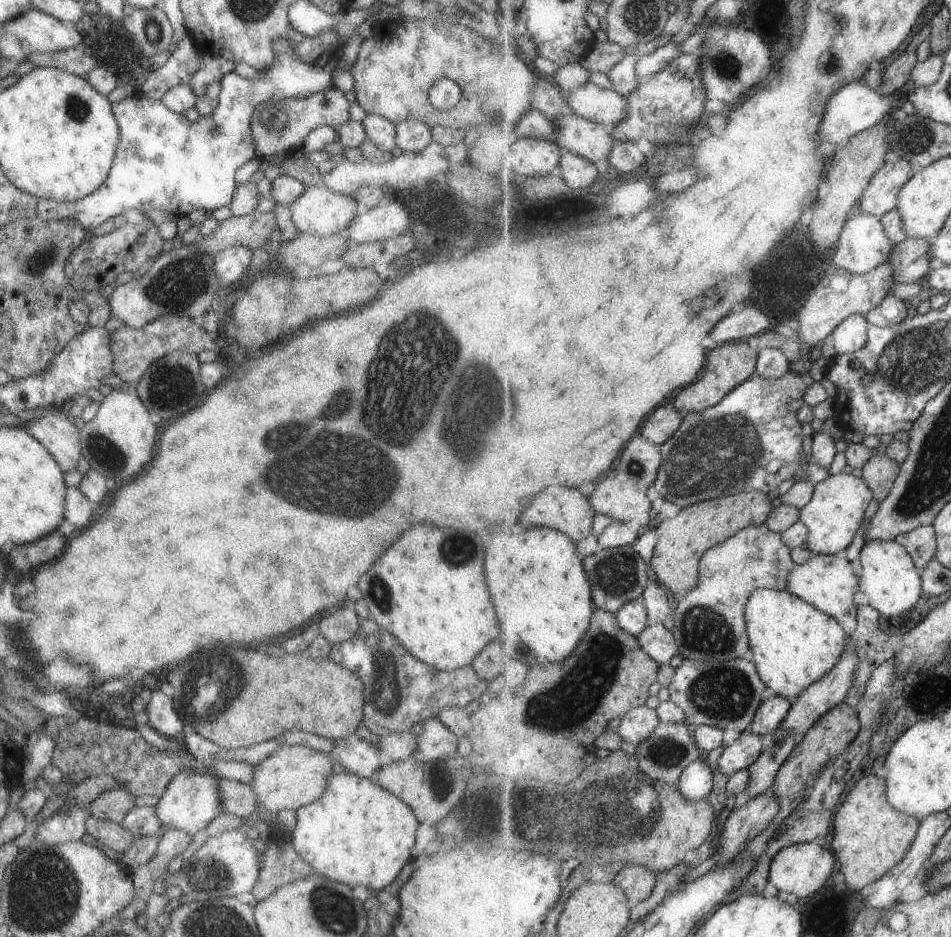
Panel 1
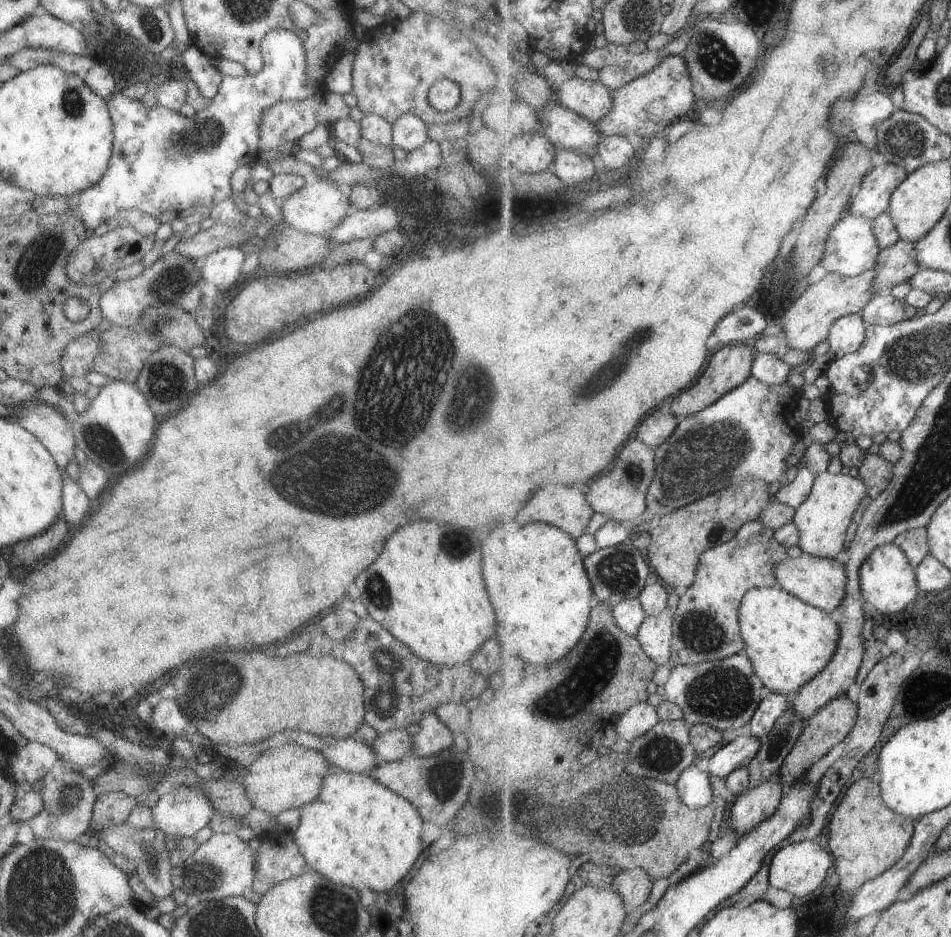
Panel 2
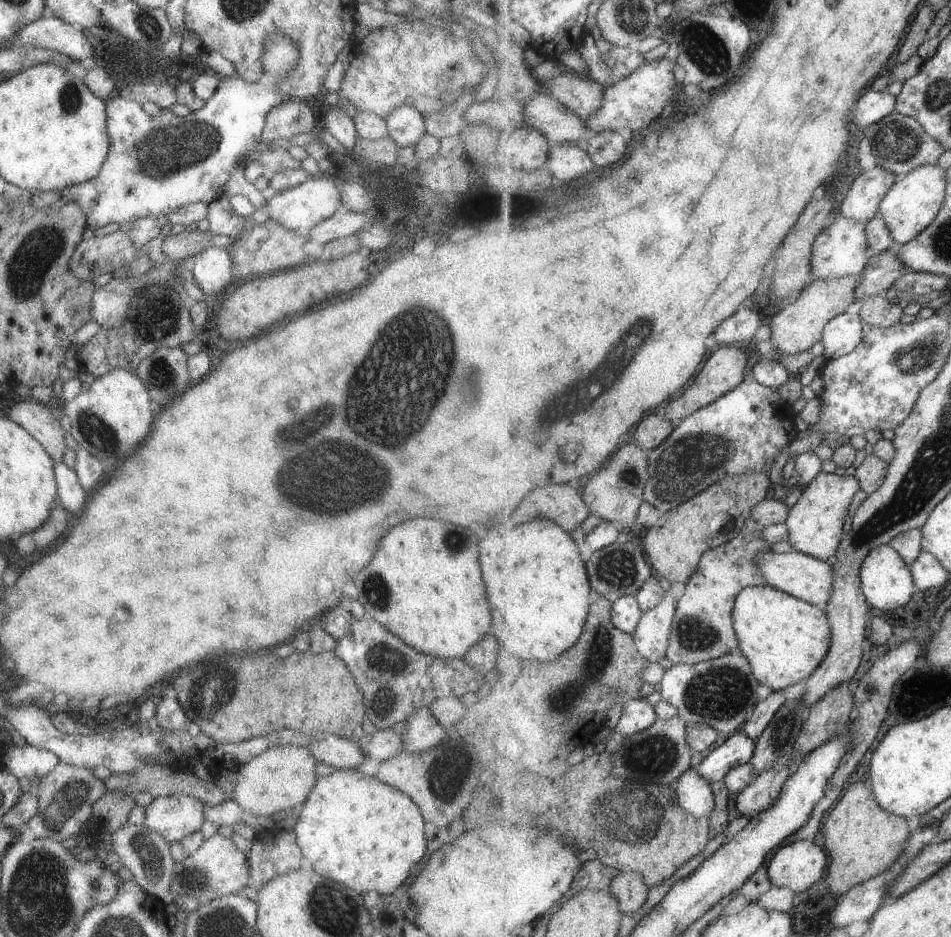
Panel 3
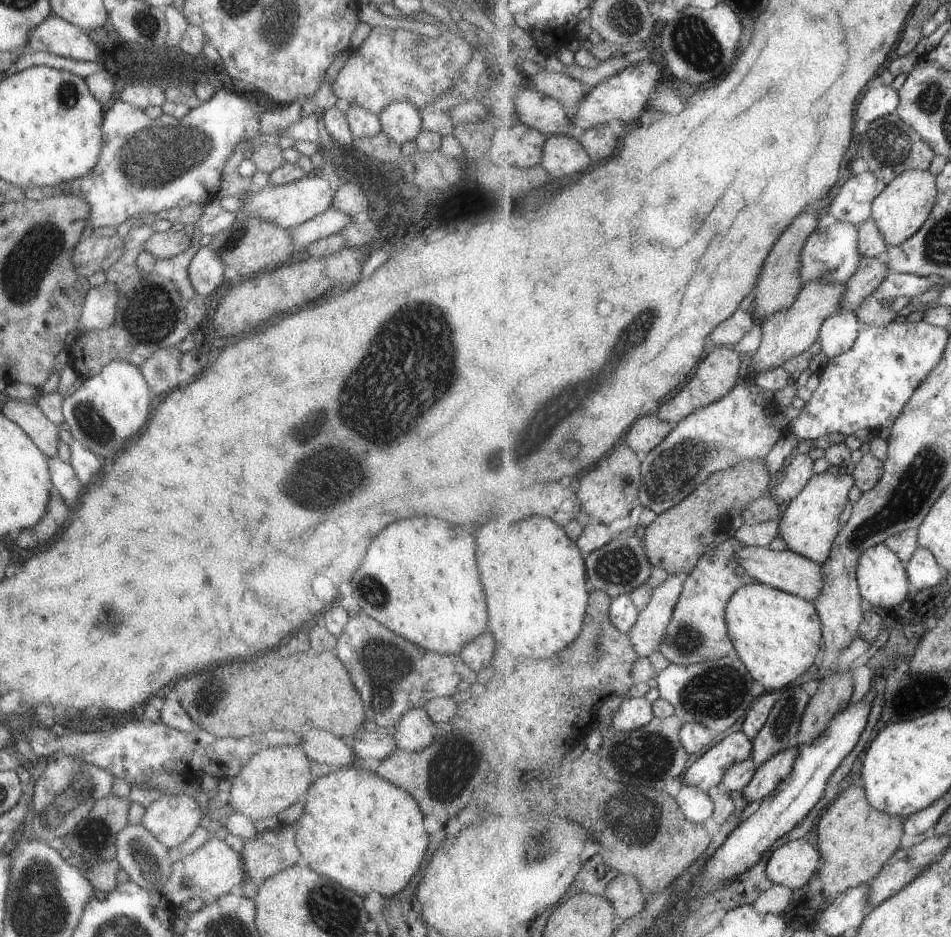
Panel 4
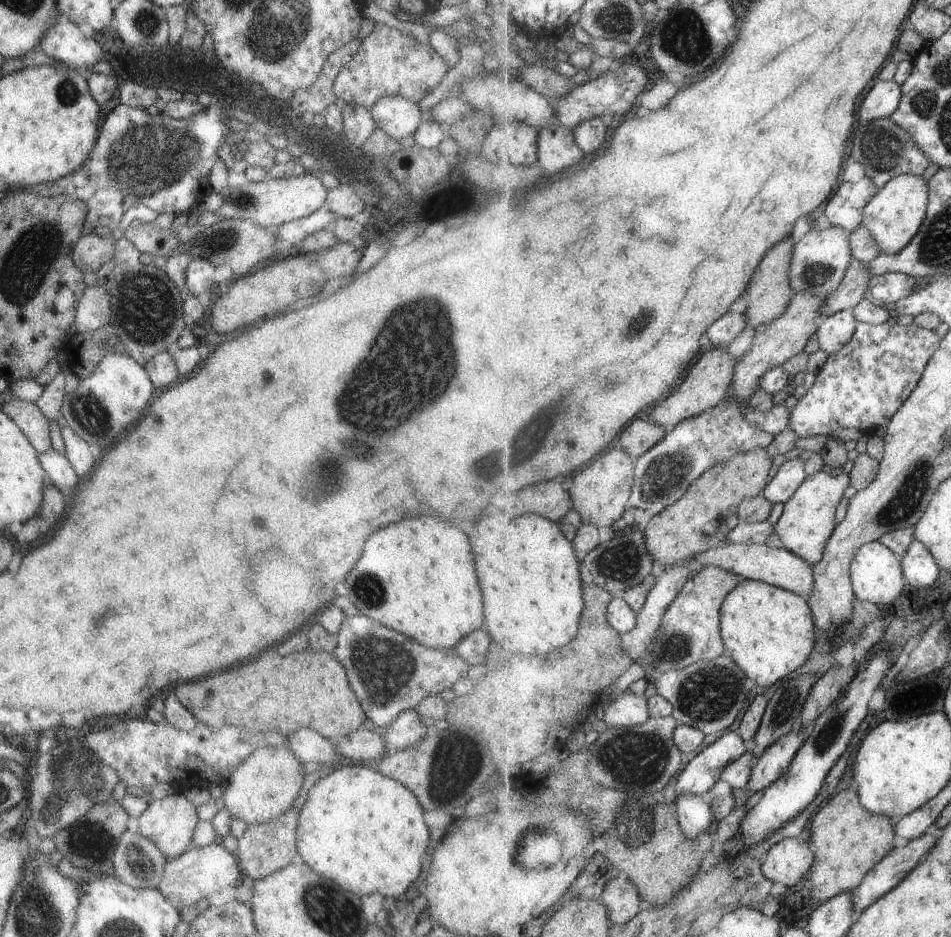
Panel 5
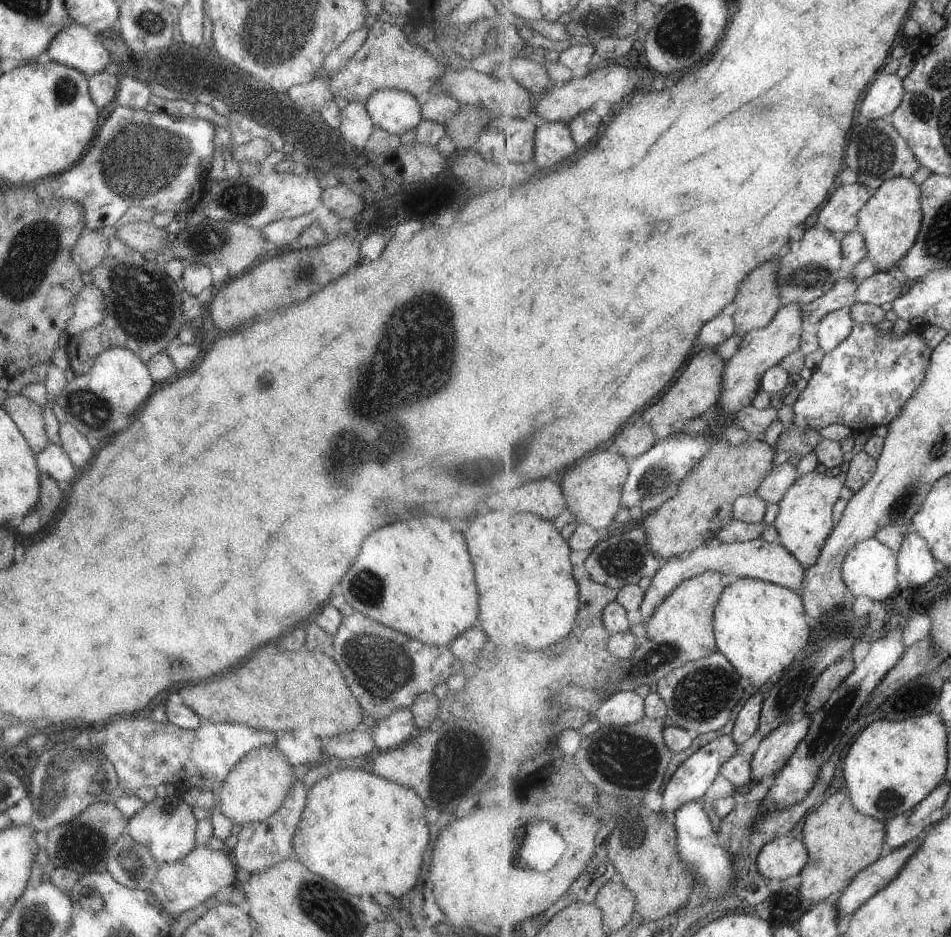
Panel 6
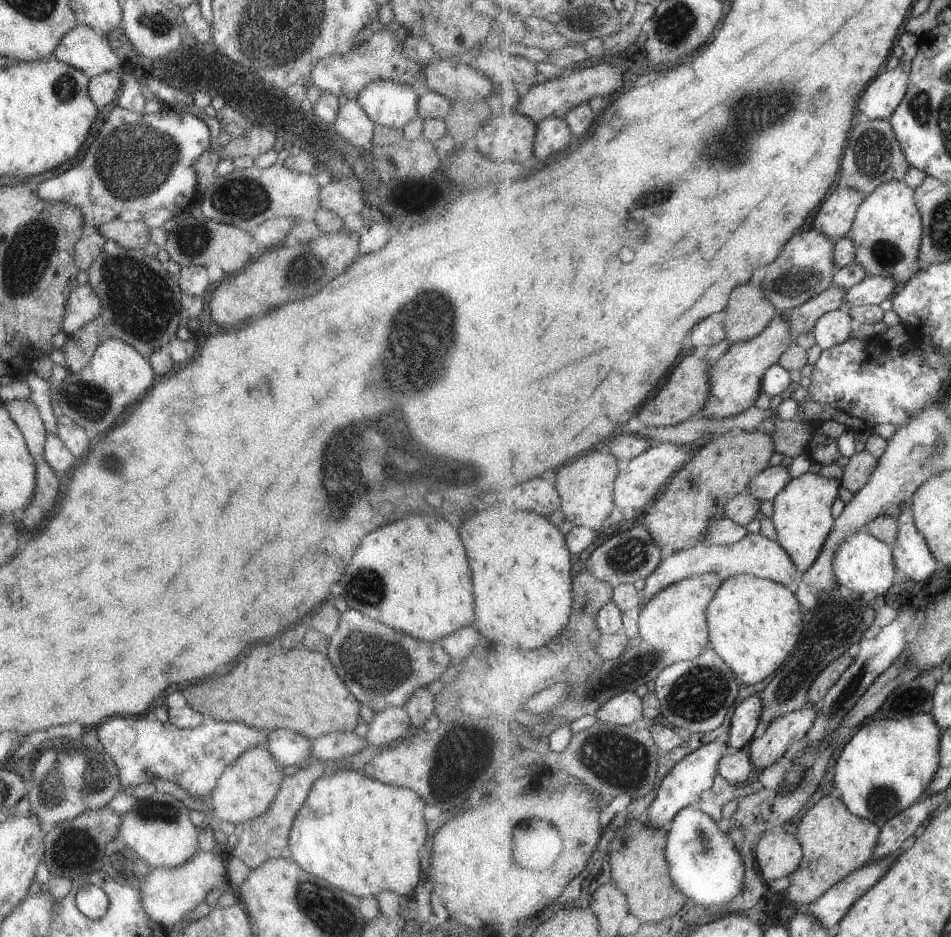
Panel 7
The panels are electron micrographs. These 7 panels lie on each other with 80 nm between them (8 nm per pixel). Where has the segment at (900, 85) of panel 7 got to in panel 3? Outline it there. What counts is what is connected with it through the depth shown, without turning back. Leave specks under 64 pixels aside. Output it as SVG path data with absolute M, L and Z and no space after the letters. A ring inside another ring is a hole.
M869 90L860 97L852 112L853 125L860 132L872 131L877 122L895 112L897 101L898 98L889 94L887 90Z

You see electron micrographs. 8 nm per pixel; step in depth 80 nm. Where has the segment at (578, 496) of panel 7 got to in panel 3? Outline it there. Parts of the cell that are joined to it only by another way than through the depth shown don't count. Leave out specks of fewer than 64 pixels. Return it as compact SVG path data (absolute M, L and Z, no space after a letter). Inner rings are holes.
M627 442L611 460L583 484L583 498L592 514L599 515L605 521L624 526L632 526L639 514L641 504L645 502L644 492L650 481L650 462L648 452L636 442Z

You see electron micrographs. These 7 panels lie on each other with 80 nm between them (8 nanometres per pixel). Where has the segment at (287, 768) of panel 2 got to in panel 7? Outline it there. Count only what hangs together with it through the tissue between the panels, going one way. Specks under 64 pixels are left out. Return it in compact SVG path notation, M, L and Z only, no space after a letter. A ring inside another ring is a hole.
M257 746L245 750L221 772L207 796L212 819L219 824L228 822L237 825L263 814L267 806L271 805L283 776L283 767L273 762L271 754L265 750L265 747Z

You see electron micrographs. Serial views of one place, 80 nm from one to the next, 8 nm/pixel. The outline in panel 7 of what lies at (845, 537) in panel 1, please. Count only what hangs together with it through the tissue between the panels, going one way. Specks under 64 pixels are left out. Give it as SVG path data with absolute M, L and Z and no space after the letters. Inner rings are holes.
M805 473L793 478L775 498L772 520L777 530L777 542L783 546L802 573L807 572L818 561L827 538L834 531L836 520L831 514L831 508L839 498L841 487L842 482L839 480Z

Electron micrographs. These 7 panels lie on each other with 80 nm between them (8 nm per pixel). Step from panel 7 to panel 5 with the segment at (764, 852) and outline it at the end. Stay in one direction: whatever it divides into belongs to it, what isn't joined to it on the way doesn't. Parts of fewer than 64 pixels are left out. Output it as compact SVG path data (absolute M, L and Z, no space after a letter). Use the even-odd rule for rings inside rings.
M787 837L771 847L762 871L774 883L794 889L803 877L809 877L815 861L816 850L812 843Z

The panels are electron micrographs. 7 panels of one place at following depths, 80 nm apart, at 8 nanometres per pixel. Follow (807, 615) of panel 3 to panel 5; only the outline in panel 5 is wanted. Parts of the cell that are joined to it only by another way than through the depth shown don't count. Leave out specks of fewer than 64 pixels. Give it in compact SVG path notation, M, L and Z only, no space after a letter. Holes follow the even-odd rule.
M745 579L735 590L732 590L729 593L729 596L727 596L726 601L722 606L721 618L722 637L725 641L727 650L733 652L731 656L735 659L735 662L738 662L739 666L747 673L747 676L753 678L759 686L767 686L767 688L771 688L773 684L781 682L785 677L796 675L797 670L801 669L802 666L810 660L811 656L813 656L814 650L819 646L820 636L815 626L814 611L811 610L809 598L764 582Z

